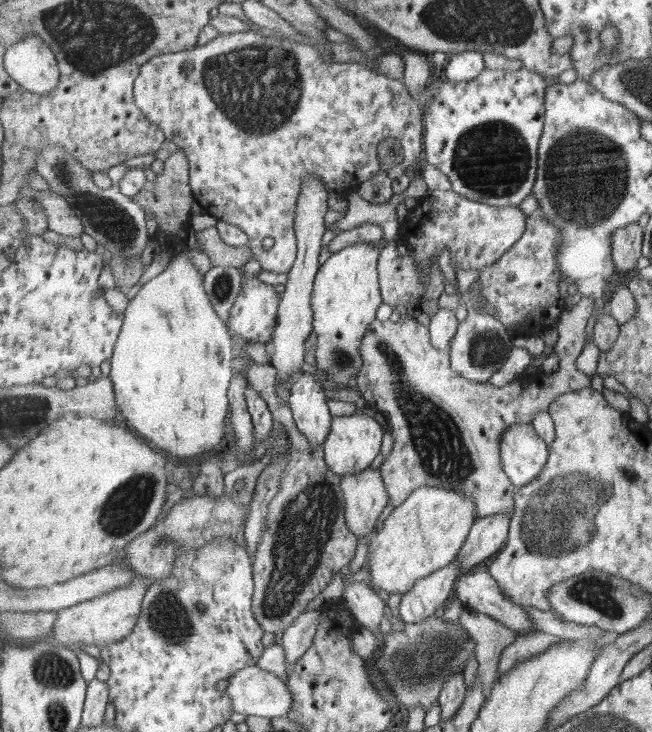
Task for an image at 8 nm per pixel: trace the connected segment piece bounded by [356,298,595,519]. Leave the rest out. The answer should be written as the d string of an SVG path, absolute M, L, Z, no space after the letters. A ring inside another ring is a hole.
M581 298L570 311L563 311L557 325L560 337L554 346L554 352L560 356L560 368L547 374L541 382L531 382L528 386L512 382L504 387L496 387L490 381L477 383L463 378L452 368L451 351L435 347L431 342L430 329L421 324L417 317L408 318L403 315L398 322L377 320L371 324L361 348L363 370L356 377L356 382L367 403L385 414L394 437L392 451L381 461L381 474L391 506L401 506L412 491L419 487L437 486L471 495L477 503L477 518L511 514L512 519L518 488L503 467L502 436L513 424L532 424L541 411L550 410L551 403L559 395L591 386L591 376L579 370L578 358L586 346L585 328L594 312L595 298Z

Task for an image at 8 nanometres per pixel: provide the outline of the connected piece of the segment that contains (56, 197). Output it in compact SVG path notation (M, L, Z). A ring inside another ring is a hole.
M43 192L43 200L39 200L49 220L49 230L67 237L79 237L86 233L82 221L77 217L65 198L55 192Z

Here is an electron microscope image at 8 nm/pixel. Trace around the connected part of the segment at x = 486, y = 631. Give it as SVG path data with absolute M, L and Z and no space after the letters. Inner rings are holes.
M464 606L459 623L469 632L471 640L477 644L475 658L478 664L476 677L483 686L484 704L491 694L497 678L501 652L517 637L516 632L492 617Z

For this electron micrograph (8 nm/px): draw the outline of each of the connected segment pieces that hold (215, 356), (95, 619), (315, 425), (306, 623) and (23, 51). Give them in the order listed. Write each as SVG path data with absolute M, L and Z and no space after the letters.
M173 254L169 266L147 281L129 301L124 311L126 319L122 333L111 358L110 377L114 381L118 409L127 427L155 444L155 448L179 460L197 460L203 452L222 448L227 430L225 418L229 416L228 392L235 373L234 345L228 327L215 312L205 292L203 278L185 254Z
M147 577L138 578L127 587L121 587L103 596L61 609L52 628L55 638L51 636L50 639L67 648L72 648L75 644L94 644L100 648L128 637L138 626L139 615L143 610L143 599L149 591L147 587L152 583Z
M317 372L301 373L292 386L288 401L297 429L311 440L311 444L315 444L315 448L326 442L334 420L323 386L317 380Z
M321 607L302 613L298 619L295 619L293 625L284 631L281 640L290 667L297 663L313 644L319 628L319 616L321 616Z
M27 36L25 40L8 46L5 53L5 70L20 84L23 91L35 92L36 95L53 94L63 75L55 52L41 36Z

